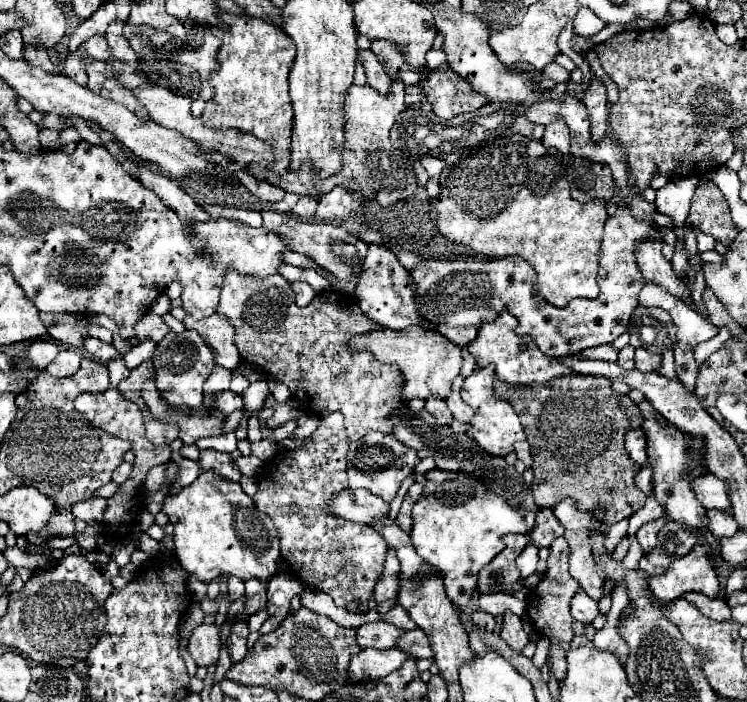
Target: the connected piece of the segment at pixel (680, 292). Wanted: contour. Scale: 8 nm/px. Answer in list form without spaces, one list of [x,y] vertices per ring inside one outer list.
[[[642,241],[638,245],[636,259],[646,281],[654,281],[654,285],[662,285],[668,293],[674,293],[674,297],[682,299],[682,303],[698,309],[692,295],[684,287],[684,281],[678,281],[678,277],[672,271],[672,265],[662,257],[662,241]]]

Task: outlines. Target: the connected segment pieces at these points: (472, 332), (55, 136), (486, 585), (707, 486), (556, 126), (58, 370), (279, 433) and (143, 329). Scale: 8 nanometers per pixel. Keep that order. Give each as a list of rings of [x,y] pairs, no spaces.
[[[436,325],[434,329],[436,329],[440,335],[444,335],[448,341],[452,341],[454,345],[458,345],[458,347],[464,347],[466,343],[470,343],[470,341],[476,337],[476,333],[478,333],[476,327],[448,327],[448,325]]]
[[[42,129],[42,131],[40,131],[40,143],[42,143],[42,149],[56,151],[56,149],[60,149],[60,145],[62,145],[60,133],[58,133],[56,129]]]
[[[524,535],[506,537],[506,549],[498,553],[478,577],[478,593],[496,593],[512,583],[518,583],[520,573],[516,569],[516,557],[526,547],[528,539]]]
[[[712,473],[696,477],[690,485],[698,497],[698,501],[704,505],[704,509],[720,509],[720,511],[728,511],[730,509],[730,497],[728,497],[728,489],[726,483],[718,477],[714,477]]]
[[[556,119],[554,123],[546,125],[546,133],[542,137],[542,143],[546,147],[556,147],[562,155],[568,157],[568,149],[570,149],[570,135],[568,135],[568,127],[564,123],[564,119]]]
[[[60,351],[58,357],[46,367],[52,377],[72,377],[80,367],[80,355],[76,351]]]
[[[288,421],[288,423],[284,423],[284,425],[276,427],[276,429],[270,429],[270,435],[274,437],[274,441],[282,441],[282,439],[286,439],[294,429],[296,429],[296,421]]]
[[[148,311],[138,323],[136,323],[136,337],[140,339],[140,341],[144,341],[144,339],[154,339],[154,341],[160,341],[170,329],[166,327],[166,323],[162,321],[162,317],[160,315],[156,315],[156,313],[152,313],[152,311]]]

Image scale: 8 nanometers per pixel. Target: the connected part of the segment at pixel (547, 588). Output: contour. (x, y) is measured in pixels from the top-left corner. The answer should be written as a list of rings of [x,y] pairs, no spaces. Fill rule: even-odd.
[[[558,537],[552,541],[550,545],[550,557],[548,557],[548,567],[542,575],[542,581],[528,593],[528,601],[526,601],[526,613],[532,621],[532,625],[550,639],[550,651],[548,651],[548,669],[552,673],[552,677],[562,683],[562,677],[566,675],[566,651],[572,643],[574,631],[572,631],[572,615],[570,615],[570,599],[574,597],[574,593],[580,589],[578,581],[574,581],[568,573],[568,545],[564,537]]]

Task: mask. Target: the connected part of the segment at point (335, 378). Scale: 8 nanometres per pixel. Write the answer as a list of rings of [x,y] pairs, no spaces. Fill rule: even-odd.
[[[228,271],[220,303],[218,303],[218,315],[224,315],[236,329],[236,347],[240,351],[240,359],[262,367],[268,375],[282,381],[290,391],[292,399],[300,405],[310,407],[308,411],[326,417],[334,411],[340,411],[344,415],[344,425],[348,431],[348,439],[356,441],[362,439],[370,431],[392,431],[390,417],[396,409],[404,405],[402,399],[402,373],[396,365],[384,365],[374,359],[370,351],[350,351],[350,341],[354,335],[370,333],[384,329],[382,325],[376,325],[370,321],[362,309],[358,309],[358,301],[354,295],[346,295],[340,291],[324,291],[314,297],[314,301],[308,307],[296,307],[294,293],[290,289],[290,283],[282,275],[270,275],[266,279],[246,277],[236,271]]]

